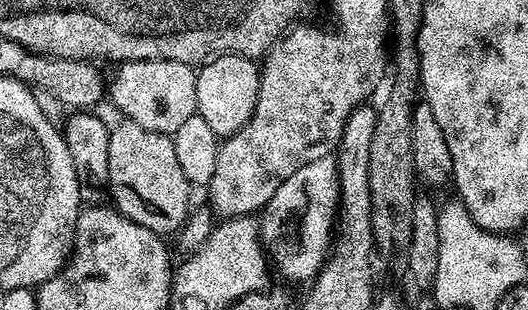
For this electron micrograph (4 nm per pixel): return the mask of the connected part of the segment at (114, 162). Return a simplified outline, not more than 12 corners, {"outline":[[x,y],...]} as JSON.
{"outline":[[135,120],[108,142],[113,207],[177,233],[192,185],[167,133]]}

